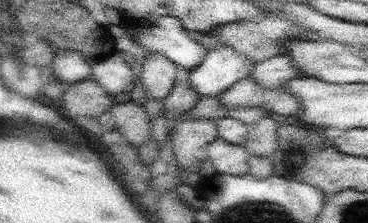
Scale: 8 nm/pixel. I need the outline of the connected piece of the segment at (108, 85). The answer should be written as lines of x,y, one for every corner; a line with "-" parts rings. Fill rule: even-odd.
116,50
110,58
96,62
90,76
98,80
100,86
106,88
106,92
112,96
120,92
130,92
134,88
132,66
126,64
122,60
122,52
116,52

